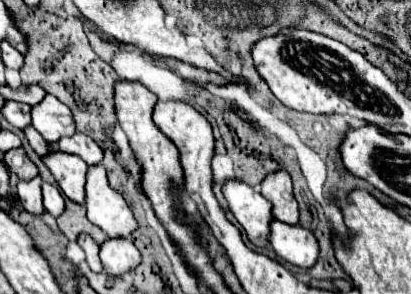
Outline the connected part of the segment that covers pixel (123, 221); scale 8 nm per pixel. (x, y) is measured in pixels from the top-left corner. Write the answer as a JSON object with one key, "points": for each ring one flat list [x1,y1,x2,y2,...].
{"points":[[102,165,88,167,86,209,88,219,108,237,128,237,138,225,124,197,108,185,106,169]]}

